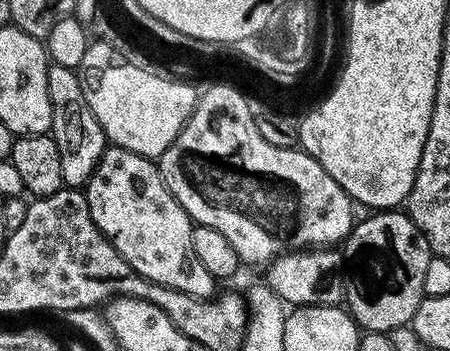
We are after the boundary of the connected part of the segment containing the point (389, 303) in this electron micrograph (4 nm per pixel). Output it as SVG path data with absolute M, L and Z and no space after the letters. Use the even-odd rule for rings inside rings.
M380 209L369 219L355 224L342 247L342 259L346 264L344 275L344 298L347 310L356 321L357 327L364 331L390 332L395 327L407 327L411 324L418 305L426 297L426 265L430 258L430 248L426 237L414 225L414 221L403 210Z

